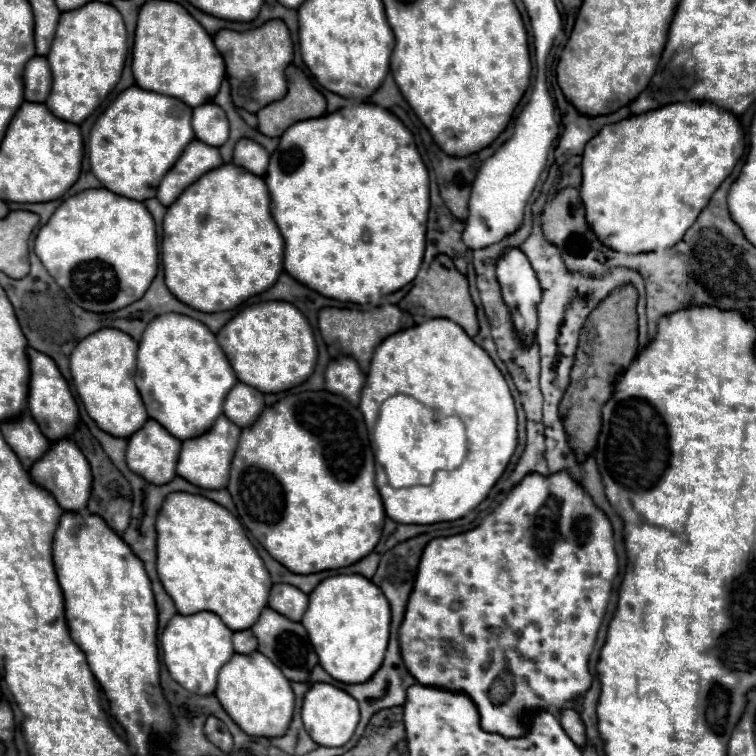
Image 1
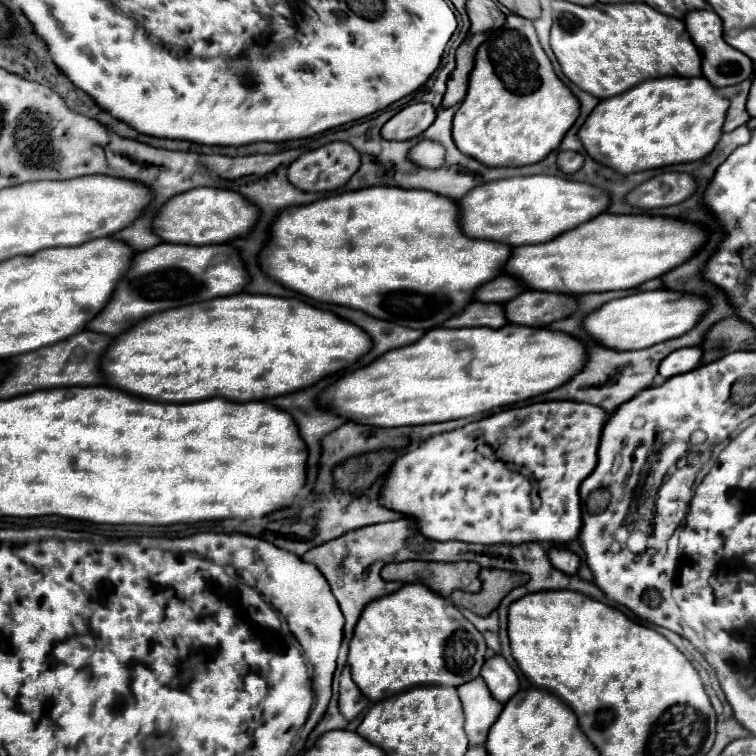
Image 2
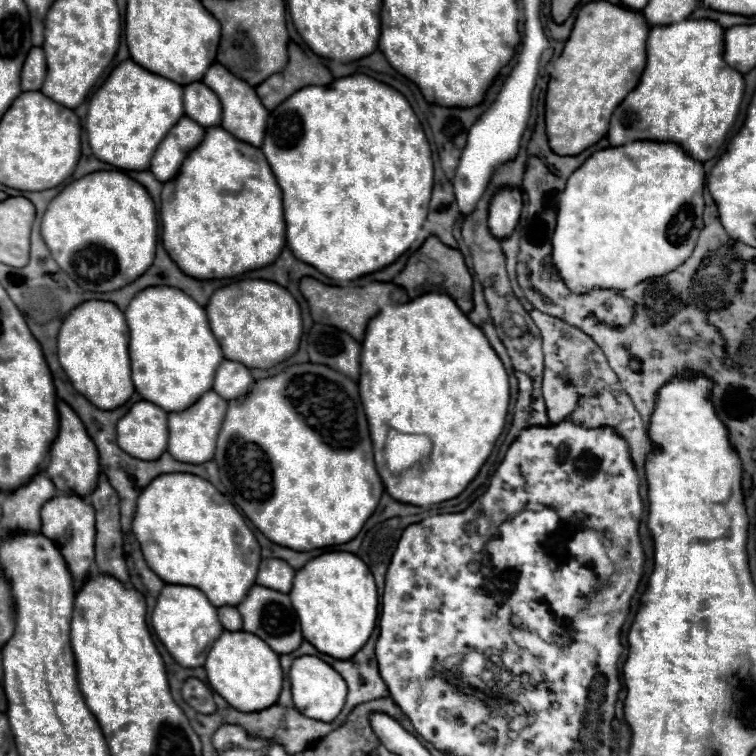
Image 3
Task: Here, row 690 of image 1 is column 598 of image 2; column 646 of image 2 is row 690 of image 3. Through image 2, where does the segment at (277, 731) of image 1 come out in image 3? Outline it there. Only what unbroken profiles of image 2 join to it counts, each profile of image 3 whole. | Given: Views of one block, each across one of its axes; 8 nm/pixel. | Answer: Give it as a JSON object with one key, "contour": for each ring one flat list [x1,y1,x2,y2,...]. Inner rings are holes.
{"contour":[[222,632,218,642,214,642,210,656,206,658,204,670,208,674,208,684,236,710,260,712,276,704,282,690,282,668,278,654,270,650,264,640,248,632]]}

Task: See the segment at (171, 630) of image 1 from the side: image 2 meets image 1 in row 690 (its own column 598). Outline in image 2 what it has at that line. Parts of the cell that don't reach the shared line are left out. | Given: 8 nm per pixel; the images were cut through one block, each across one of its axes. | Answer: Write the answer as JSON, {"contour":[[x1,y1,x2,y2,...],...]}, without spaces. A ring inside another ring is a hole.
{"contour":[[514,176,484,182,456,200,460,228,468,238,494,240,508,246,542,244,558,234,592,220,608,206,608,194,592,184,572,182,558,176]]}

